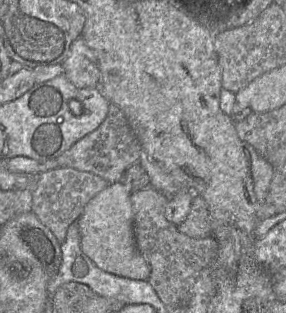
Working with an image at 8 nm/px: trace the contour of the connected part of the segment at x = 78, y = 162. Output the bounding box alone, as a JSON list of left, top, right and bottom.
[55,103,143,184]

